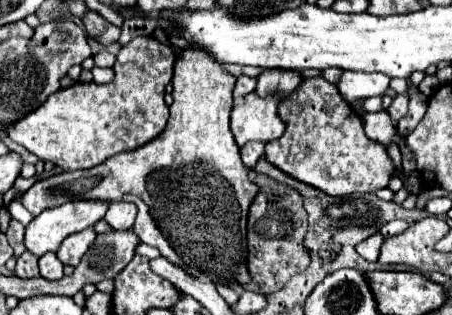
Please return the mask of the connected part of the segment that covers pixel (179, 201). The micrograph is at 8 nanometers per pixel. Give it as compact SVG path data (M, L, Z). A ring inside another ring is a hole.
M191 46L177 54L177 62L173 66L173 104L167 128L153 138L151 142L121 152L107 162L79 172L63 172L59 176L51 176L47 180L35 182L23 196L21 204L33 214L39 216L47 208L61 206L69 200L121 200L125 194L139 196L147 206L157 222L163 236L167 236L171 248L185 260L187 266L199 268L207 278L241 286L249 282L245 254L247 254L247 210L251 206L251 198L255 196L257 186L249 180L249 170L243 166L239 158L239 146L233 140L229 128L229 114L233 108L233 86L235 76L231 76L219 62L215 62L203 48Z

